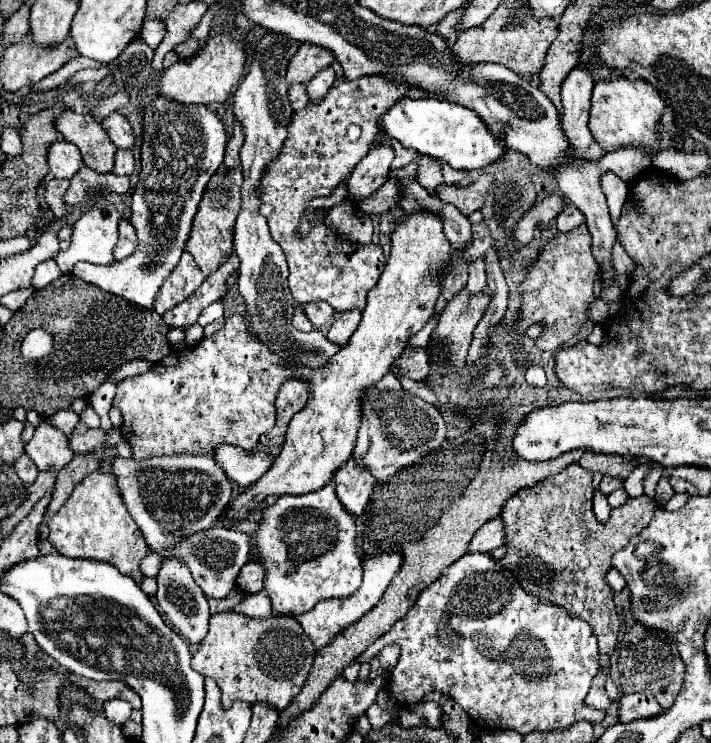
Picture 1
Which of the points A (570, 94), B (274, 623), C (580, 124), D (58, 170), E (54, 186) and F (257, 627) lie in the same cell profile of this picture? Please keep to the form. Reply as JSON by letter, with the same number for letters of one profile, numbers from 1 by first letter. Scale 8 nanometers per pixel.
{"A":1,"B":2,"C":1,"D":3,"E":4,"F":2}

